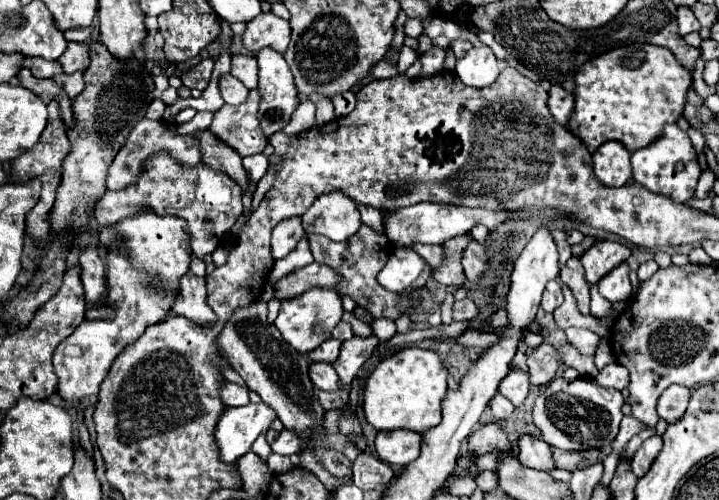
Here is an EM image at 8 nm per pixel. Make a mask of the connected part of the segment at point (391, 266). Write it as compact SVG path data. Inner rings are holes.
M393 249L387 265L381 269L377 281L395 293L411 287L425 271L427 261L413 249Z

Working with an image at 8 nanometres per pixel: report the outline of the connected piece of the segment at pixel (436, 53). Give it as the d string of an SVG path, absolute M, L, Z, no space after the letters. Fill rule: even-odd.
M433 45L427 53L423 53L423 55L419 57L419 61L423 63L421 77L431 77L431 75L443 71L445 55L447 55L447 49L445 49L445 47L437 47L437 45Z

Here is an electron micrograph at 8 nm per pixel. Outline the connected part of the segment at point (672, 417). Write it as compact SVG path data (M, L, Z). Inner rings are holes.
M671 385L667 387L657 403L657 413L661 419L665 419L667 423L677 423L679 419L683 419L687 405L691 399L691 391L683 385Z

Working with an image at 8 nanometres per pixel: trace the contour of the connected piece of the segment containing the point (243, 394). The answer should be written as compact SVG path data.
M225 383L221 397L227 407L237 407L237 401L249 401L249 391L245 387L235 385L235 383Z

